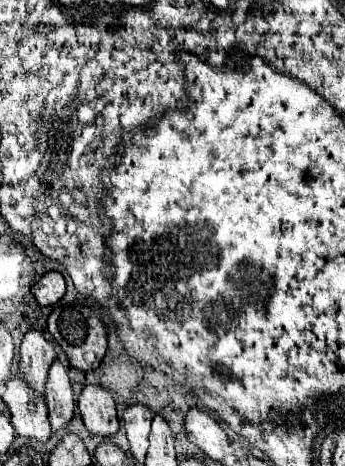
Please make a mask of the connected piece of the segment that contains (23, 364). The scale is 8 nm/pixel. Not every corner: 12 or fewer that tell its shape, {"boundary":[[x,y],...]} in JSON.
{"boundary":[[38,330],[20,344],[20,368],[28,384],[44,392],[54,346]]}

